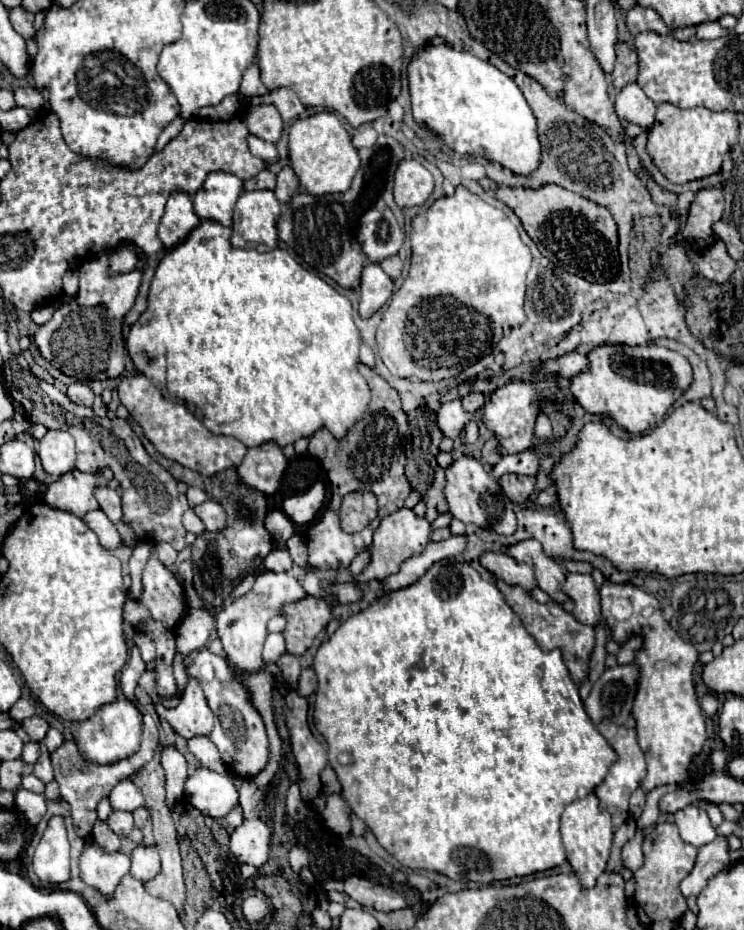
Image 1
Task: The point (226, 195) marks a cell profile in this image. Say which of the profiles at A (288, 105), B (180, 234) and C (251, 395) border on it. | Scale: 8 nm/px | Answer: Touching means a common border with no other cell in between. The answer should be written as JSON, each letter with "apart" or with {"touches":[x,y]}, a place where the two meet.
{"A":"apart","B":{"touches":[193,210]},"C":{"touches":[217,222]}}

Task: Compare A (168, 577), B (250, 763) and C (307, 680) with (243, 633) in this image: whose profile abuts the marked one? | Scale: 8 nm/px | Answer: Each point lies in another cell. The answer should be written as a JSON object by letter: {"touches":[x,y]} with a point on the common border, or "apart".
{"A":"apart","B":{"touches":[235,678]},"C":"apart"}

